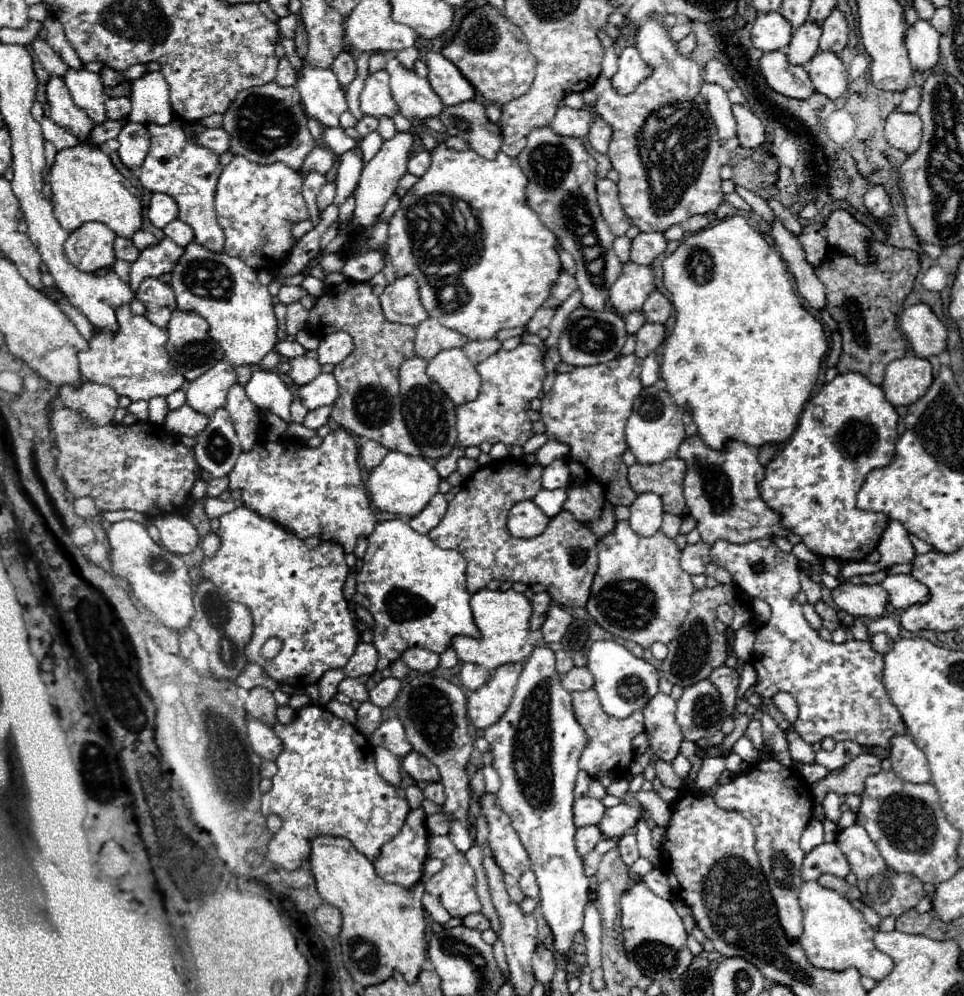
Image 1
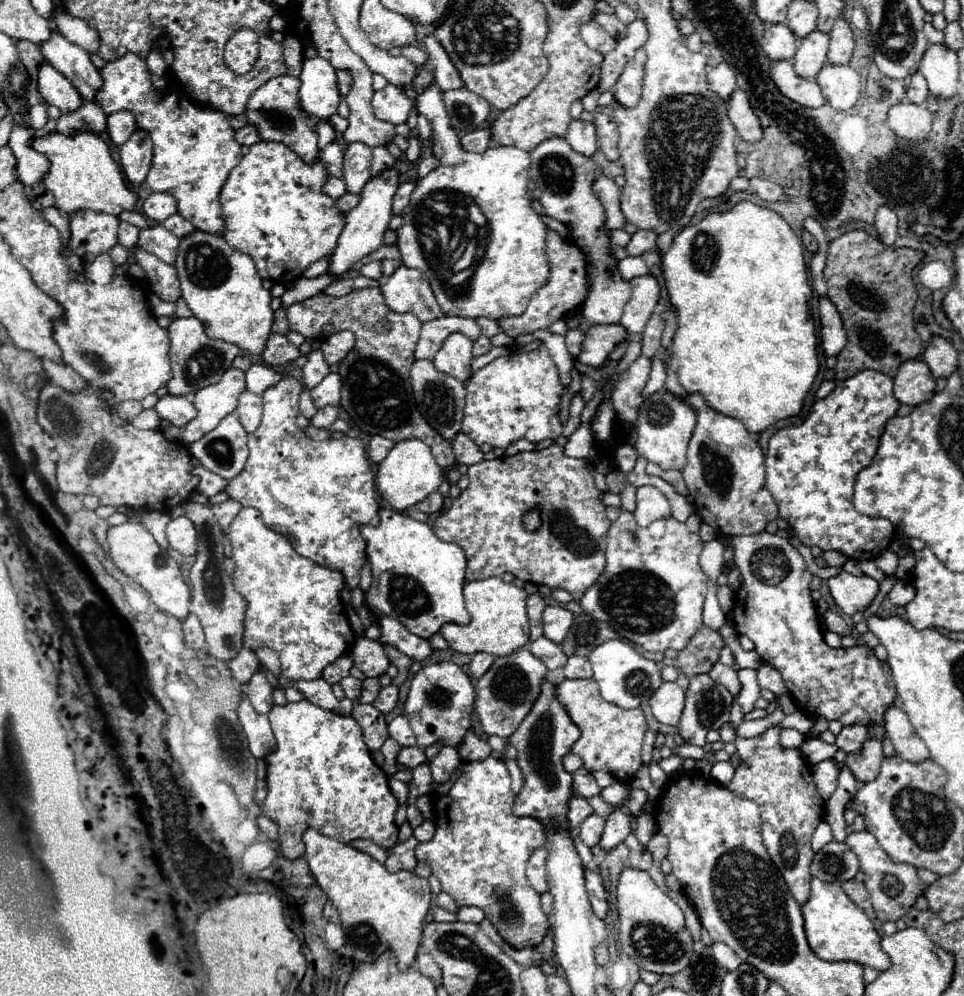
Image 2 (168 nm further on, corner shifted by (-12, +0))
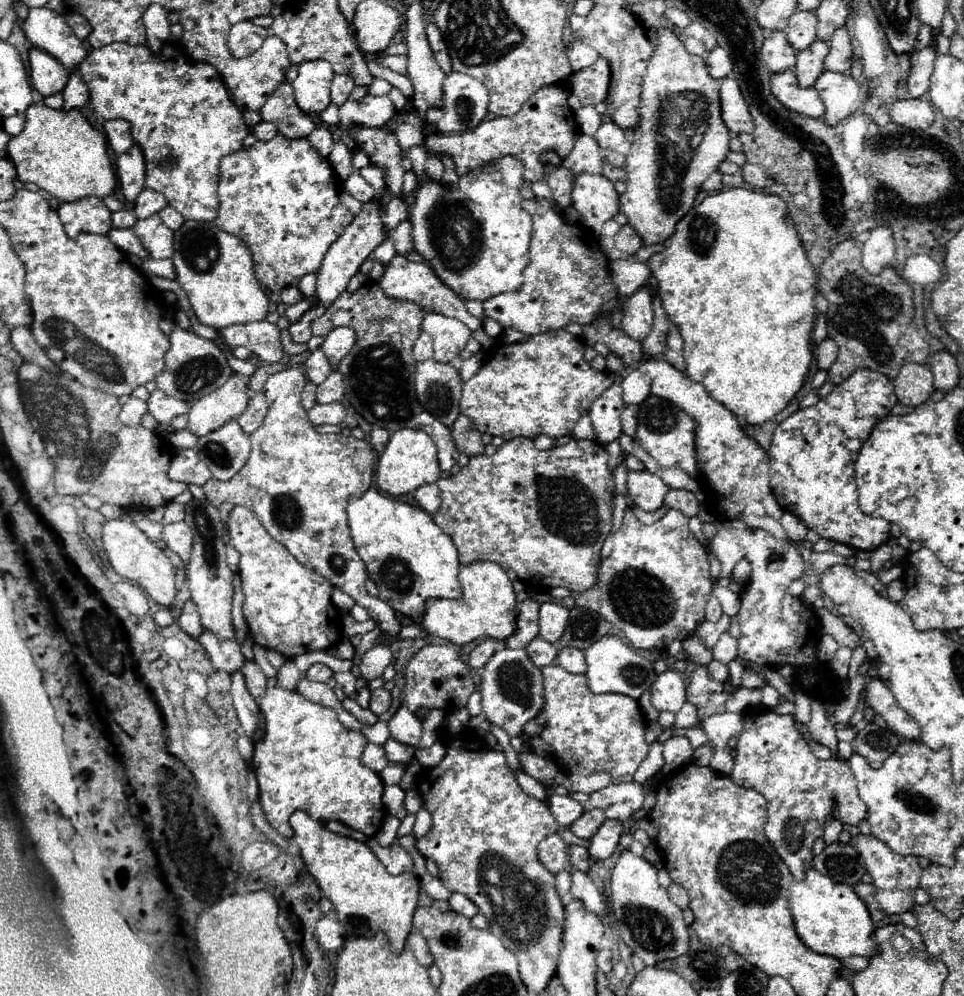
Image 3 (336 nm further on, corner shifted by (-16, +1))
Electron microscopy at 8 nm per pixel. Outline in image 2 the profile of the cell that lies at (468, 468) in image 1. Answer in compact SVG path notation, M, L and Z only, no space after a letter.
M458 432L458 434L456 434L456 438L452 440L452 446L454 446L456 462L460 462L460 464L472 466L472 464L476 464L476 462L480 462L480 460L484 458L480 446L474 444L464 432Z

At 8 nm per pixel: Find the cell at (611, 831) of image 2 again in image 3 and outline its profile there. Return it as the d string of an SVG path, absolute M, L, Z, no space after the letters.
M606 819L604 825L598 829L598 833L590 839L590 855L596 859L608 859L620 843L620 837L624 835L624 823L618 819Z

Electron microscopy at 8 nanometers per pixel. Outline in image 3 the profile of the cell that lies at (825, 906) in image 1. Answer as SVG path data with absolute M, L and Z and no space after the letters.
M810 869L804 881L792 883L790 909L796 921L798 935L812 951L840 959L852 955L862 955L866 959L872 959L872 955L878 953L876 939L872 939L872 935L876 933L876 923L868 907L848 885L836 883L830 877L818 873L816 869Z

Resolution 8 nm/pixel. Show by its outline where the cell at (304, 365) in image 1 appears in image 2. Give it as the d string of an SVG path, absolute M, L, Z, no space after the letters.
M314 350L308 356L308 362L302 368L302 382L308 390L312 390L316 384L320 384L320 380L324 380L324 376L330 374L330 368L324 360L324 354L320 350Z

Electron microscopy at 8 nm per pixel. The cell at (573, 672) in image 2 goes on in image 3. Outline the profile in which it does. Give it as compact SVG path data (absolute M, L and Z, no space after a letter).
M576 647L562 649L558 655L558 665L570 673L584 673L584 667L588 667L588 663L584 663L584 653Z

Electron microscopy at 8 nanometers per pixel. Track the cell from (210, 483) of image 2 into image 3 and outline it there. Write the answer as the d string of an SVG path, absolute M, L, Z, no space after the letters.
M182 449L172 459L170 477L174 481L184 481L188 485L202 487L208 479L212 479L212 471L208 471L208 465L198 461L198 455L194 449Z

